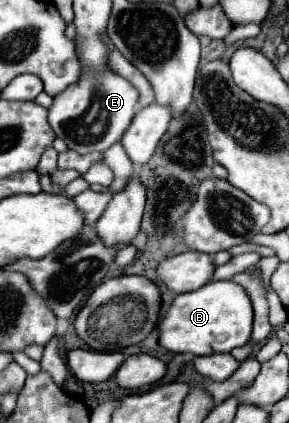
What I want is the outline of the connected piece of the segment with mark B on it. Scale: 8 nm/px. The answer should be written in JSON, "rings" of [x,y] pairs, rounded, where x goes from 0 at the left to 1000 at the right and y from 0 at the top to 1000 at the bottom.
{"rings":[[[734,664],[678,688],[609,697],[602,716],[554,754],[554,816],[595,835],[796,835],[810,820],[837,820],[872,792],[872,712],[858,693],[803,664]]]}

